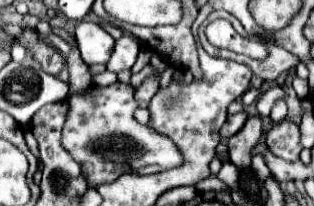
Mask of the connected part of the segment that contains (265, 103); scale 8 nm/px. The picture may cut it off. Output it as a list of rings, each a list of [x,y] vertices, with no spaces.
[[[271,87],[269,91],[265,91],[259,99],[257,99],[257,113],[261,115],[261,117],[267,117],[269,115],[269,111],[271,111],[271,107],[273,107],[273,103],[279,99],[279,97],[283,97],[285,93],[283,93],[283,89],[281,87]]]

